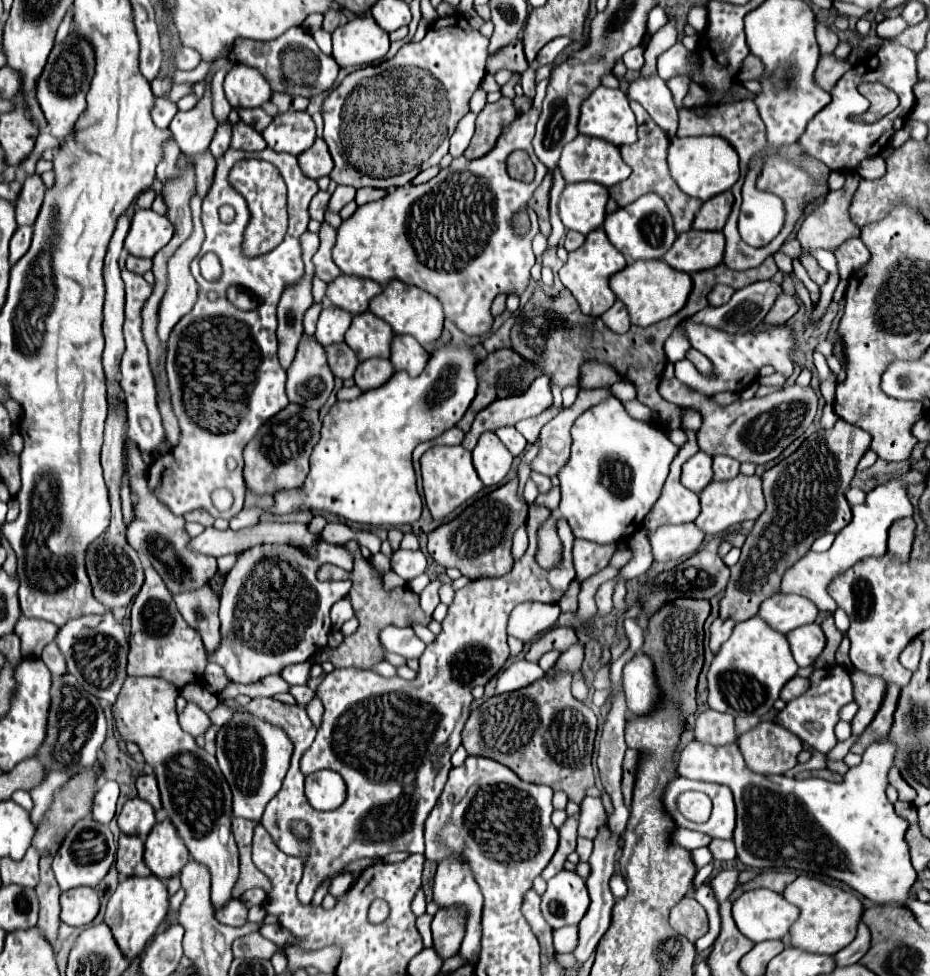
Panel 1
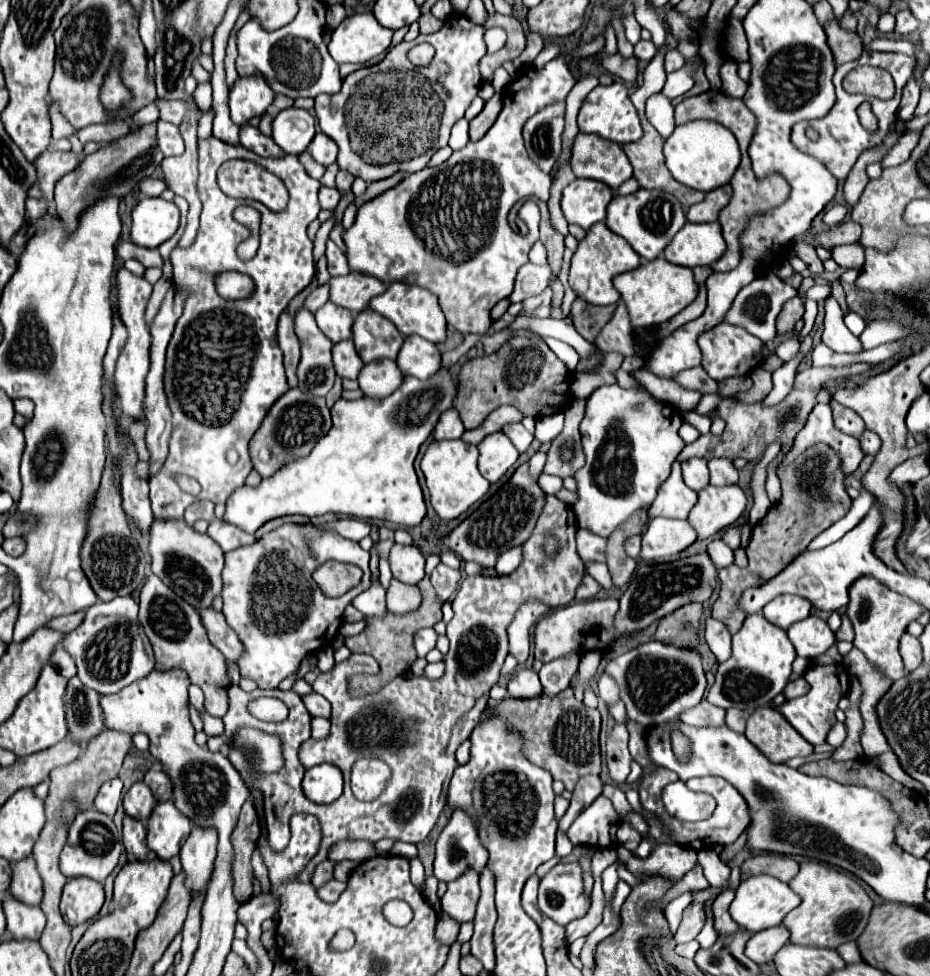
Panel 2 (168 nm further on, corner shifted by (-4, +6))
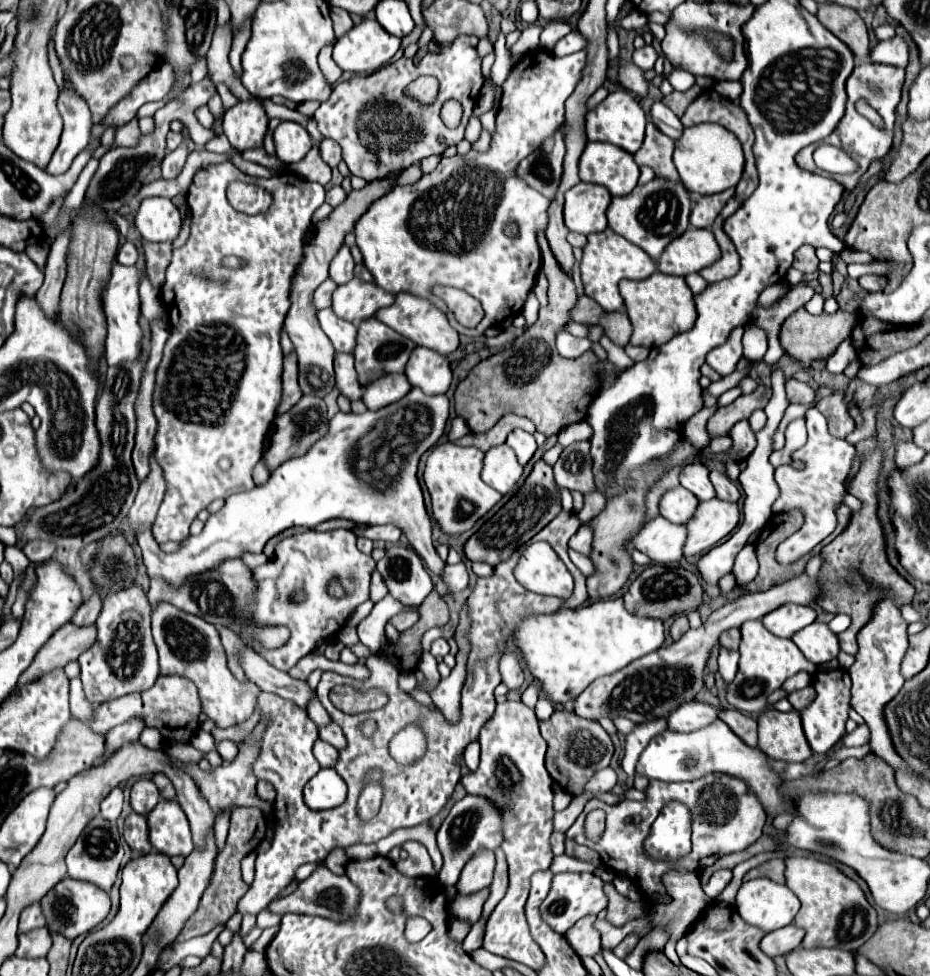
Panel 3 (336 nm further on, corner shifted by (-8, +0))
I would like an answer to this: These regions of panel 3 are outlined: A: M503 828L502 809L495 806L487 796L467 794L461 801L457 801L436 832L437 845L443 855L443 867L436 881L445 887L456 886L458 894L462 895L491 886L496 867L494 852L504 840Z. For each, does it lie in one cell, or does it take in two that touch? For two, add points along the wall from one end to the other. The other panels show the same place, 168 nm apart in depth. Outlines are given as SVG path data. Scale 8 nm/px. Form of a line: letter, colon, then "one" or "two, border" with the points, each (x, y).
A: two, border (493, 852), (486, 848), (477, 850), (460, 870), (456, 885)

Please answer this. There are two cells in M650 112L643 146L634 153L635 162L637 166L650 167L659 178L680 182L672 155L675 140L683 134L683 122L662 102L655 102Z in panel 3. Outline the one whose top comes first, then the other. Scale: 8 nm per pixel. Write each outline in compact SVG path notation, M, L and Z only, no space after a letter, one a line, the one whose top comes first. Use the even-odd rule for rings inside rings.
M655 102L651 106L650 119L653 120L655 127L660 133L664 133L673 140L679 140L683 134L684 125L680 117L677 117L669 106L662 102Z
M647 115L647 125L643 146L634 153L637 166L648 166L655 176L680 182L677 168L672 161L675 140L660 133L653 120Z

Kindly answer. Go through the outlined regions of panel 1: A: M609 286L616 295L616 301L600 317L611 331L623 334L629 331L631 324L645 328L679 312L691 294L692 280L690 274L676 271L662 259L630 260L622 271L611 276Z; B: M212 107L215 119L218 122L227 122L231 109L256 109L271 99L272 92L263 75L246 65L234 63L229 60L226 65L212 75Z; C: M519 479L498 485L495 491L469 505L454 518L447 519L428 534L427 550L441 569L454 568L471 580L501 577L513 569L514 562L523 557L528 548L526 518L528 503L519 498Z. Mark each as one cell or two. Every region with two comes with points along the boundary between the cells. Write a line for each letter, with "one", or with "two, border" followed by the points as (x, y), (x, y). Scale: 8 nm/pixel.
A: two, border (616, 300), (619, 299), (623, 303), (628, 318), (632, 323)
B: two, border (232, 64), (223, 79), (225, 98), (232, 108)
C: two, border (525, 524), (513, 534), (511, 539), (510, 554), (514, 561)

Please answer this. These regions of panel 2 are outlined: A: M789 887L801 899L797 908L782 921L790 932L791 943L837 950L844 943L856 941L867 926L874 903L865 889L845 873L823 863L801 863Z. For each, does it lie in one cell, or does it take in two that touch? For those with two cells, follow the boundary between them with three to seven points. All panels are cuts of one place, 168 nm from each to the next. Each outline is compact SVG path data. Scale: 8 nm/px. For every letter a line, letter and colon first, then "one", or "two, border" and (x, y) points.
A: one

